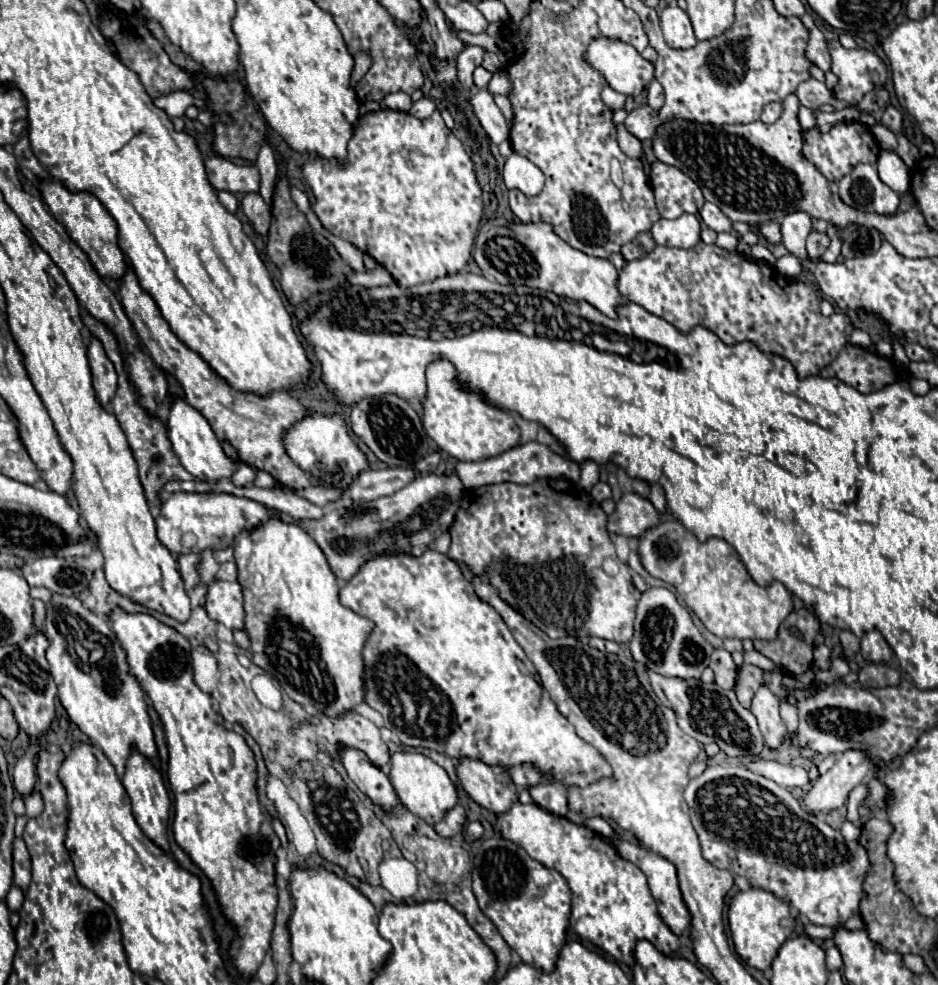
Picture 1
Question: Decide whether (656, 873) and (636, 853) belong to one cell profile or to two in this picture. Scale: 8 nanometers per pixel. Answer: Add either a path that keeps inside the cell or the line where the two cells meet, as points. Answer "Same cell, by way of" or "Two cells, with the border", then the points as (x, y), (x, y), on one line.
Same cell, by way of (648, 860)

